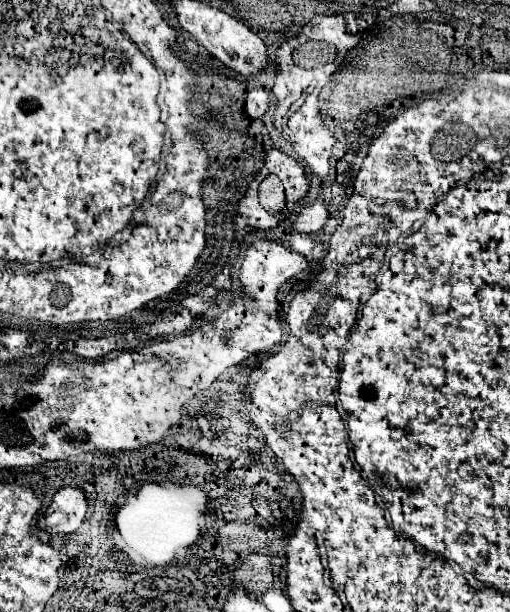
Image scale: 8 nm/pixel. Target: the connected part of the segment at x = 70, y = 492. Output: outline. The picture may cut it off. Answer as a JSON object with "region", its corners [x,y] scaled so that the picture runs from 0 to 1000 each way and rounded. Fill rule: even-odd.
{"region":[[[124,794],[100,827],[76,843],[76,863],[92,873],[135,873],[147,869],[171,840],[171,810],[155,794]]]}

